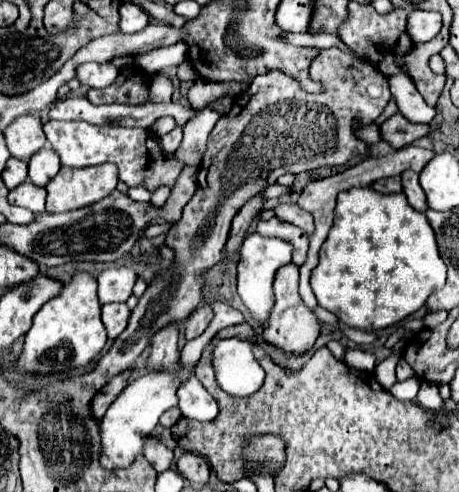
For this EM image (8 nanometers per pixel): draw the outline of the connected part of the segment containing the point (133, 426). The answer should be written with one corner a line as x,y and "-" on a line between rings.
181,370
181,374
175,378
173,374
161,372
161,374
145,374
137,380
133,380
109,406
105,418
101,420
101,456
99,462
107,470
115,468
127,468
131,466
137,456
143,454
147,436
153,432
153,428
159,422
159,416
177,406
177,388
183,380
189,378
187,370

